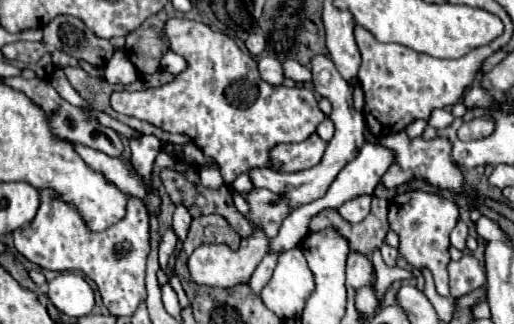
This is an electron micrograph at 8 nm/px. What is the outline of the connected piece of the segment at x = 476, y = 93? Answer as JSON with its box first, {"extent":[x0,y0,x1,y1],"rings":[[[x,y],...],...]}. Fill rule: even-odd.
{"extent":[463,86,489,108],"rings":[[[473,86],[473,88],[465,94],[463,104],[465,104],[465,108],[487,108],[489,96],[487,96],[487,92],[485,92],[481,86]]]}

